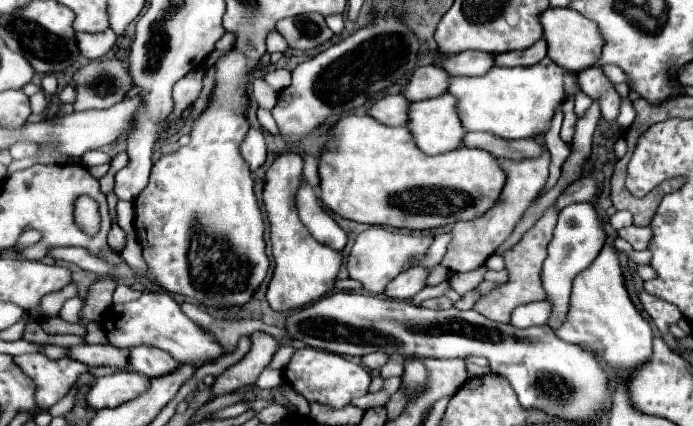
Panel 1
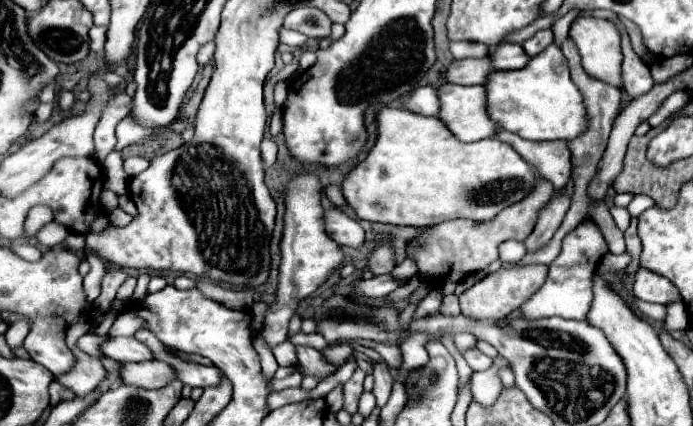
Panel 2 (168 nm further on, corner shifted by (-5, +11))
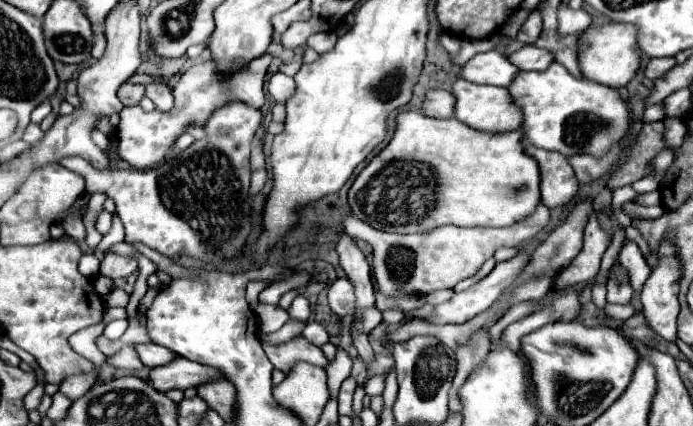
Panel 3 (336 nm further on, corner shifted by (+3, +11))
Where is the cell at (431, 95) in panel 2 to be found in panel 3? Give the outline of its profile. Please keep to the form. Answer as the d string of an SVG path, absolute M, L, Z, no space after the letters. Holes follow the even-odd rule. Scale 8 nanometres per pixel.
M432 89L424 95L424 103L422 103L422 111L428 117L436 117L436 119L448 119L454 117L454 97L450 91L444 89Z

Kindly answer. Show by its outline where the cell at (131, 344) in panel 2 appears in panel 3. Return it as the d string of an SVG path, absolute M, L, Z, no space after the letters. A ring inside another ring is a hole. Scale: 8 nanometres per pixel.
M148 343L148 345L134 345L140 361L148 367L156 367L156 365L164 365L164 363L170 363L176 355L162 347L162 345L156 345L156 343Z

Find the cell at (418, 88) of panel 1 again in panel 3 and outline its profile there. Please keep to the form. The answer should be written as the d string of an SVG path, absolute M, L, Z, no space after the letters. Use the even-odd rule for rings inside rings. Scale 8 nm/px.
M494 49L488 53L478 53L468 63L464 63L460 67L460 77L470 83L508 87L518 71L520 69L516 69L502 51Z

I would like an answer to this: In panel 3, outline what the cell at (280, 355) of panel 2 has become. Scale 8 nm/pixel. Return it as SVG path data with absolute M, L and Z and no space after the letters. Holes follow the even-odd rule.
M296 297L296 301L294 301L294 303L290 305L290 309L288 309L288 315L290 315L292 319L306 321L306 319L310 317L310 303L308 303L308 299Z

